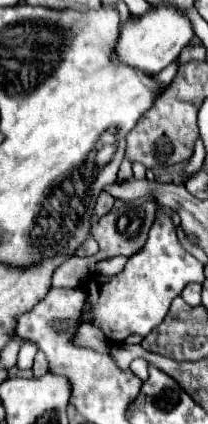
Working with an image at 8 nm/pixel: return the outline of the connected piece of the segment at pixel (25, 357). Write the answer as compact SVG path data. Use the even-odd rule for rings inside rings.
M24 343L19 350L17 358L17 367L19 369L31 369L34 358L37 353L37 347L30 343Z

